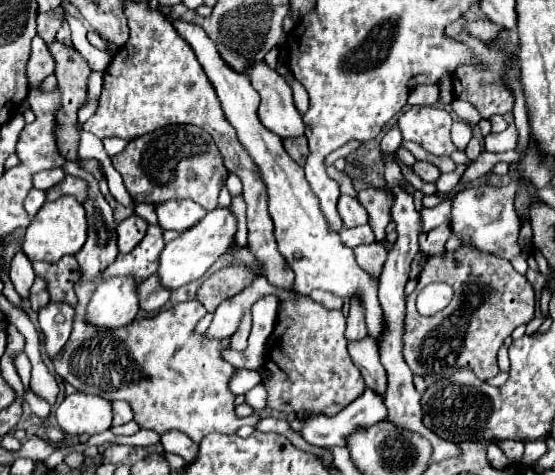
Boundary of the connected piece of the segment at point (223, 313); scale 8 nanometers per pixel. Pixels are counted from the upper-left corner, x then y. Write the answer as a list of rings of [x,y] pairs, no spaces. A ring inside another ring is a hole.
[[[257,276],[243,292],[239,292],[239,294],[233,296],[233,298],[223,300],[223,302],[217,306],[215,316],[213,316],[213,322],[211,322],[211,326],[207,328],[205,336],[209,336],[209,338],[219,338],[219,340],[221,340],[221,338],[229,338],[229,336],[237,330],[237,324],[239,324],[239,320],[241,320],[243,310],[251,308],[251,304],[253,304],[257,298],[265,296],[265,294],[275,294],[275,296],[279,296],[281,290],[275,290],[263,276]]]

